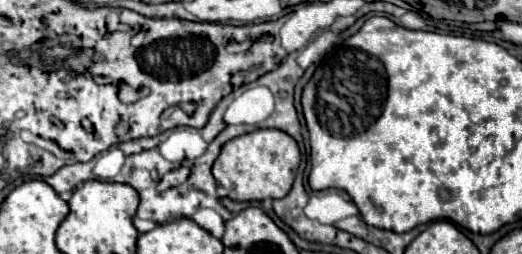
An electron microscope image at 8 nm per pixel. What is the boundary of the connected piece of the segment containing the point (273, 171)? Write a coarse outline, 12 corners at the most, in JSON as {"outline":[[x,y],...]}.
{"outline":[[259,129],[223,145],[213,177],[233,201],[283,199],[293,137]]}

